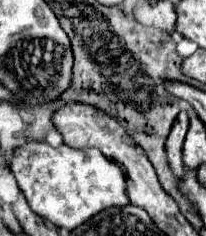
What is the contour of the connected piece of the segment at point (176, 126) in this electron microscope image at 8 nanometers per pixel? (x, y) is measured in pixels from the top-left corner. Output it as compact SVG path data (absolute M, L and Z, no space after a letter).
M181 111L179 117L173 121L171 133L165 141L165 153L167 153L167 161L171 171L175 173L175 177L183 175L183 159L181 159L181 147L183 147L183 139L189 127L189 115L187 111Z

